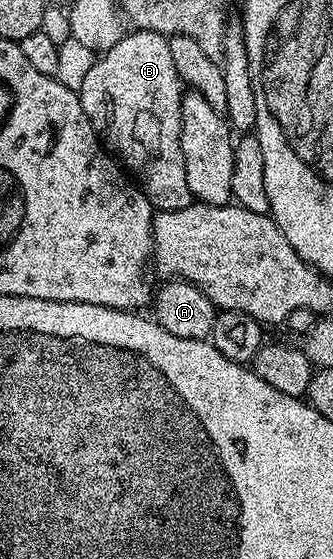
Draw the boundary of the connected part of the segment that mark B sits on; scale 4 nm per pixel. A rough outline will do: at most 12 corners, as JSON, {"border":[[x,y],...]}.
{"border":[[130,30],[79,94],[157,211],[187,209],[169,39]]}

